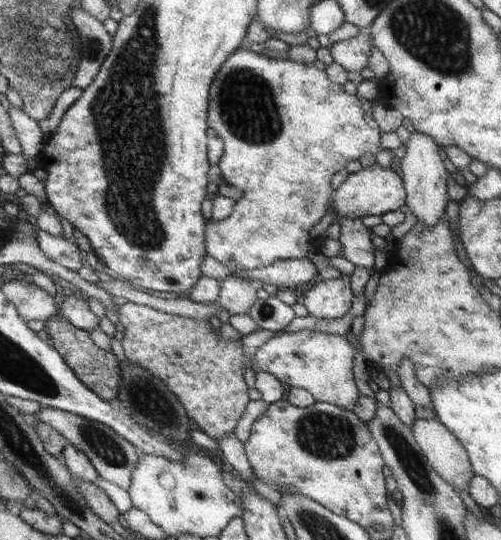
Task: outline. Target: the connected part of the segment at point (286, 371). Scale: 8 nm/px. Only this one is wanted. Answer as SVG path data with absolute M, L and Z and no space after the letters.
M308 329L297 332L279 331L267 342L256 348L256 366L257 370L269 372L276 376L281 382L288 382L291 387L297 387L307 390L316 401L339 405L343 409L353 406L359 399L359 390L353 380L353 370L349 370L351 358L355 354L355 348L347 342L347 338L341 338L341 335L331 335L331 338L323 338L324 333L311 331Z

